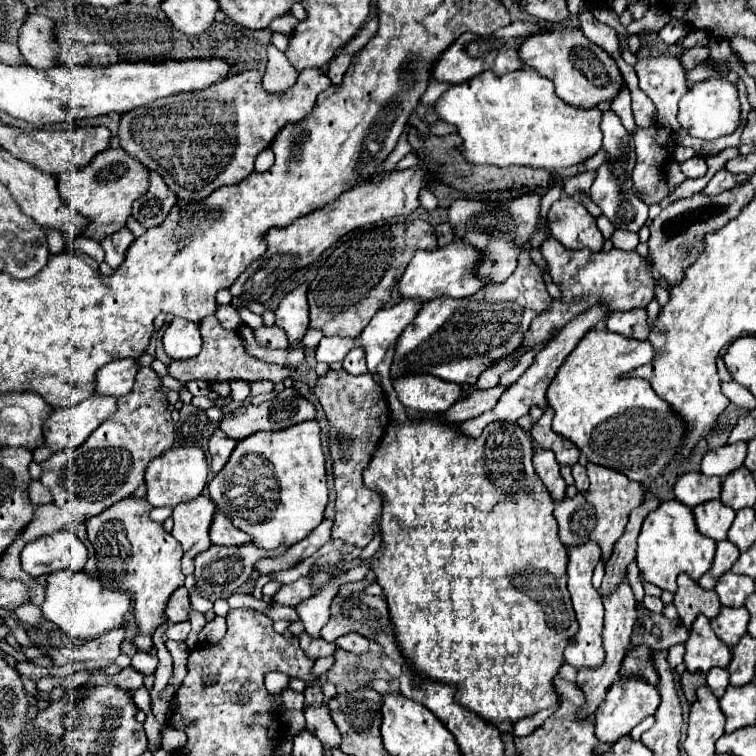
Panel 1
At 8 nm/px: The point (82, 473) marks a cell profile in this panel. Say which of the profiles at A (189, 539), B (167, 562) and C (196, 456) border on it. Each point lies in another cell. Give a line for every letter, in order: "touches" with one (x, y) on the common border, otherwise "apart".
A: apart
B: touches (107, 507)
C: touches (150, 460)

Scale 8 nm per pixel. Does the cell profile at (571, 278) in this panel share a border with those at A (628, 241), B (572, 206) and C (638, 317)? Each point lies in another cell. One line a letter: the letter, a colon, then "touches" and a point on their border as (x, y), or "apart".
A: touches (624, 250)
B: touches (573, 249)
C: touches (627, 310)

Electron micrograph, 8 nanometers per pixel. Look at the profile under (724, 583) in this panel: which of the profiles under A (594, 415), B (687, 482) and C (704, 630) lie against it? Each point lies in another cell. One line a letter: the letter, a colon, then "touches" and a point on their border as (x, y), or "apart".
A: apart
B: apart
C: apart

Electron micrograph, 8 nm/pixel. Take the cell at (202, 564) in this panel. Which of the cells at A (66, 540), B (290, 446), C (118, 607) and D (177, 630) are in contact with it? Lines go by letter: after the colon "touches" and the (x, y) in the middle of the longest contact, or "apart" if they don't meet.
A: apart
B: touches (267, 549)
C: apart
D: apart

